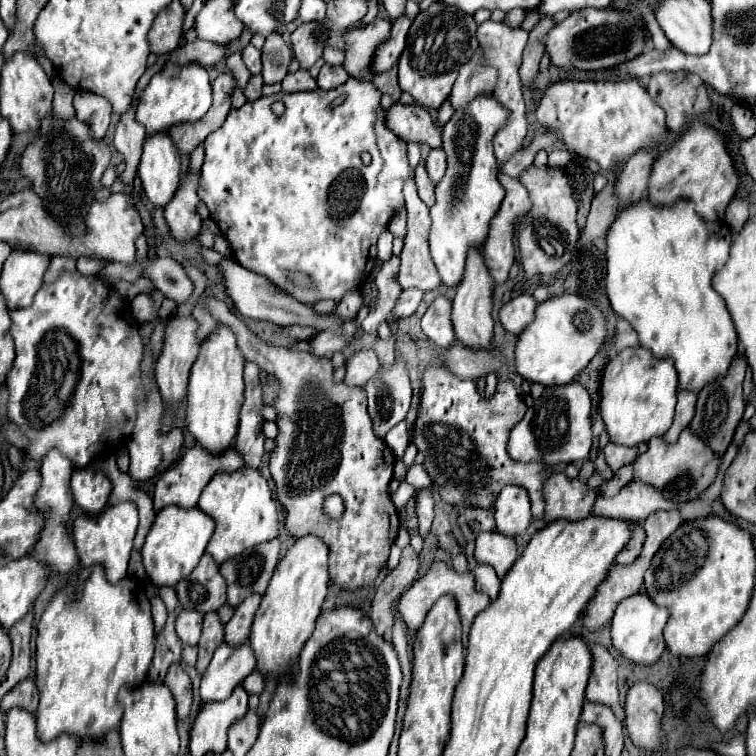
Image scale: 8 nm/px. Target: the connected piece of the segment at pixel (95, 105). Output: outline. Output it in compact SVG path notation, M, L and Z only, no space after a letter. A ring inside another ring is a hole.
M78 91L74 97L74 107L76 107L76 117L88 125L90 135L94 139L102 139L110 125L110 115L112 115L110 103L102 97L96 97L94 93Z

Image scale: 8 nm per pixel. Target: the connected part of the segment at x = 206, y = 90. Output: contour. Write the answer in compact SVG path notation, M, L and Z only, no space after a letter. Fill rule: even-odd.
M166 63L162 71L158 71L148 87L142 91L140 103L136 107L136 121L146 127L148 135L162 133L178 123L192 123L206 115L212 105L212 87L208 81L208 71L202 65L174 65Z

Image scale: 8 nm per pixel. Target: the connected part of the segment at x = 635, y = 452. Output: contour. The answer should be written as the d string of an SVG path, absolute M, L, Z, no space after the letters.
M608 443L608 445L604 447L604 457L606 457L606 463L612 467L612 471L618 471L620 467L634 463L634 459L636 459L638 455L642 455L644 451L646 451L646 445L622 447L622 445Z

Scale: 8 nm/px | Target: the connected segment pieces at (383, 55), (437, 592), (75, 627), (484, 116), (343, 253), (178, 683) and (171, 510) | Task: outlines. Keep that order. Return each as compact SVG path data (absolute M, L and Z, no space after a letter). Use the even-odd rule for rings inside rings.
M402 15L394 21L390 37L386 41L382 41L382 45L378 45L378 49L372 57L372 63L370 63L372 75L390 71L392 65L400 59L400 53L406 47L406 33L408 33L410 25L412 25L412 21L410 21L408 15Z
M434 561L432 567L414 581L414 585L410 585L410 589L406 589L406 593L402 595L402 601L398 601L398 613L402 615L406 627L416 633L426 617L426 613L430 611L430 607L442 597L442 595L452 595L458 603L458 613L460 613L460 621L462 621L462 643L468 643L468 631L470 625L474 621L474 617L486 609L490 605L490 597L482 591L476 589L476 581L474 581L474 573L466 571L466 573L456 573L450 565L446 565L444 561Z
M100 565L82 571L84 591L62 587L48 603L36 637L36 685L40 691L40 705L36 711L36 735L40 741L52 741L60 733L74 733L80 739L100 739L110 729L118 729L122 709L118 705L118 691L122 687L138 687L146 681L148 667L154 655L154 621L146 589L130 577L112 585L104 577Z
M480 95L468 107L454 111L442 127L442 149L448 157L448 169L436 185L436 203L430 207L430 255L438 269L444 287L458 287L470 249L484 245L488 227L504 199L502 183L498 181L498 163L494 157L492 139L504 125L506 109L494 97Z
M350 77L342 87L332 89L332 91L322 91L322 89L298 91L298 93L282 93L280 91L280 93L270 95L270 97L260 97L256 101L248 101L240 109L230 109L224 125L206 137L204 149L206 149L206 157L204 157L204 165L202 165L200 179L198 179L198 197L208 205L210 219L214 221L214 217L216 217L216 225L222 231L222 235L228 239L230 251L232 251L234 259L240 265L244 265L246 269L252 269L254 273L260 273L260 275L268 277L278 289L282 289L282 291L290 293L292 297L296 297L298 301L310 303L310 305L314 305L320 299L340 301L344 293L356 291L356 289L360 289L360 285L364 285L368 281L368 275L370 275L370 271L376 263L374 245L376 245L378 237L384 233L390 219L394 217L394 213L398 211L398 207L404 201L402 187L404 187L406 177L410 173L408 155L406 155L406 141L396 137L386 127L384 109L380 105L380 91L372 85L372 81L360 81L360 79ZM274 101L282 101L286 105L286 111L280 117L274 115L274 111L272 111ZM366 153L370 153L370 163L364 161ZM288 269L308 273L314 279L316 287L304 289L304 287L298 287L298 285L290 283L288 277L286 277Z
M180 661L172 663L172 667L166 673L164 685L172 691L172 695L176 699L176 717L180 721L186 719L190 715L190 707L192 707L192 681Z
M170 505L162 509L156 515L152 529L146 535L146 541L142 547L146 575L152 579L156 587L174 587L180 579L188 577L192 569L198 565L212 533L214 533L214 521L198 507L182 509L178 505Z

